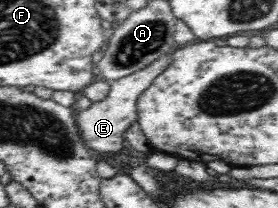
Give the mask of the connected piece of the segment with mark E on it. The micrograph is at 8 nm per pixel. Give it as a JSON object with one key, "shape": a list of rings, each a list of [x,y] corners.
{"shape":[[[171,54],[158,58],[148,67],[111,83],[110,91],[103,101],[91,102],[88,109],[76,113],[79,132],[81,132],[87,148],[105,153],[118,152],[123,147],[125,131],[129,129],[129,126],[134,125],[138,119],[137,99],[153,84],[153,81],[156,81],[161,73],[165,72],[165,69],[169,68],[171,63],[173,63]]]}

